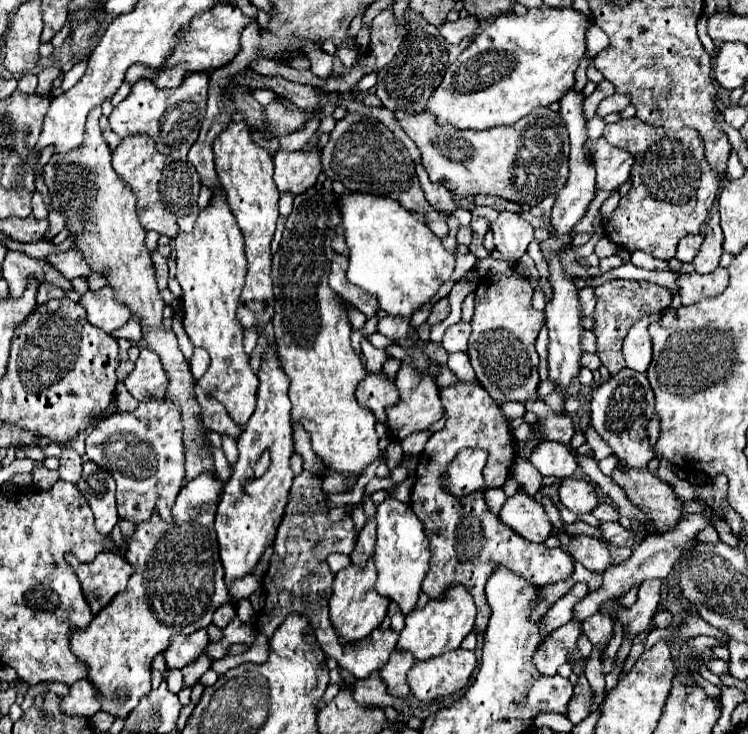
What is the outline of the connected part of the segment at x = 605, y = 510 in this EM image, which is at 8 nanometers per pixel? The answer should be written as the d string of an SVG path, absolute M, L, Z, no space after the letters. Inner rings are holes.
M599 503L597 509L593 509L592 514L599 521L617 521L619 519L619 513L611 505L607 505L607 503Z

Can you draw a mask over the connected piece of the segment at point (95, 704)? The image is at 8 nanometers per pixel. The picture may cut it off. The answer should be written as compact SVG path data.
M89 679L73 683L71 693L61 699L61 711L69 715L93 717L99 709L101 709L101 701L97 701L97 689L91 687Z

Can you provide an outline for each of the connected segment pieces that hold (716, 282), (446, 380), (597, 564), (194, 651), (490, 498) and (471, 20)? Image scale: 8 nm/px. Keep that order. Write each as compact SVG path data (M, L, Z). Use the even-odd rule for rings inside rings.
M717 267L713 273L707 273L707 275L699 275L695 271L681 273L677 283L683 297L683 305L691 305L701 297L719 295L721 289L727 287L727 281L729 281L729 269L725 267Z
M439 365L437 381L439 381L439 387L451 387L451 385L455 385L459 379L457 379L457 375L455 375L451 369L447 369L447 366Z
M575 535L569 541L567 551L571 553L571 557L575 561L583 563L583 567L587 567L589 571L605 573L611 567L611 563L613 563L613 557L609 553L609 547L603 541L597 541L595 537Z
M199 629L197 633L191 633L189 637L181 635L181 637L173 637L169 649L165 649L165 663L169 669L181 669L187 663L195 661L203 649L207 647L209 637L205 629Z
M487 489L485 499L487 499L487 505L491 509L491 507L501 507L505 503L507 495L503 493L503 489Z
M465 17L465 19L457 19L453 23L445 21L445 25L441 27L441 35L449 43L457 45L463 37L473 37L477 33L477 29L479 29L479 21L475 17Z

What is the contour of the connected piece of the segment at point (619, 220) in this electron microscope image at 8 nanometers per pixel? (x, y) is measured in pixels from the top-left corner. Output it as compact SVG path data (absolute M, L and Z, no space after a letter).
M637 117L607 125L603 137L611 145L627 149L635 155L631 189L619 201L619 207L611 213L611 217L605 219L605 235L629 251L643 249L645 253L665 261L675 257L679 239L699 233L723 179L719 173L709 169L701 137L669 135L661 127L637 121Z

